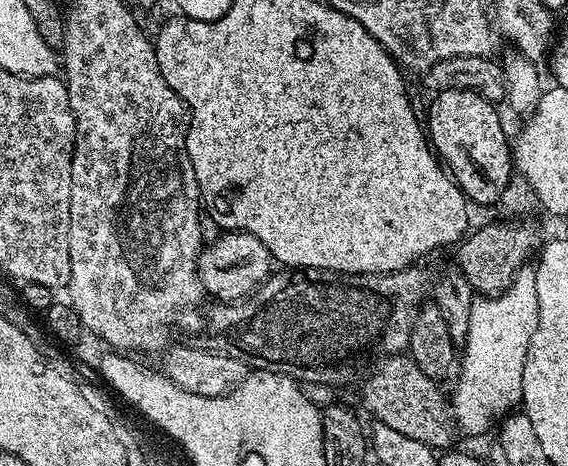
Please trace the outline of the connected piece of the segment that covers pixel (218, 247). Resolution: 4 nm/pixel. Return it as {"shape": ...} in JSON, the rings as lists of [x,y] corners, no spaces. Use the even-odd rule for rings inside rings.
{"shape":[[[221,231],[216,241],[209,243],[200,253],[200,260],[196,263],[196,273],[204,291],[209,297],[217,296],[220,302],[235,302],[252,295],[273,271],[274,261],[270,250],[261,242],[255,231],[228,232]]]}

